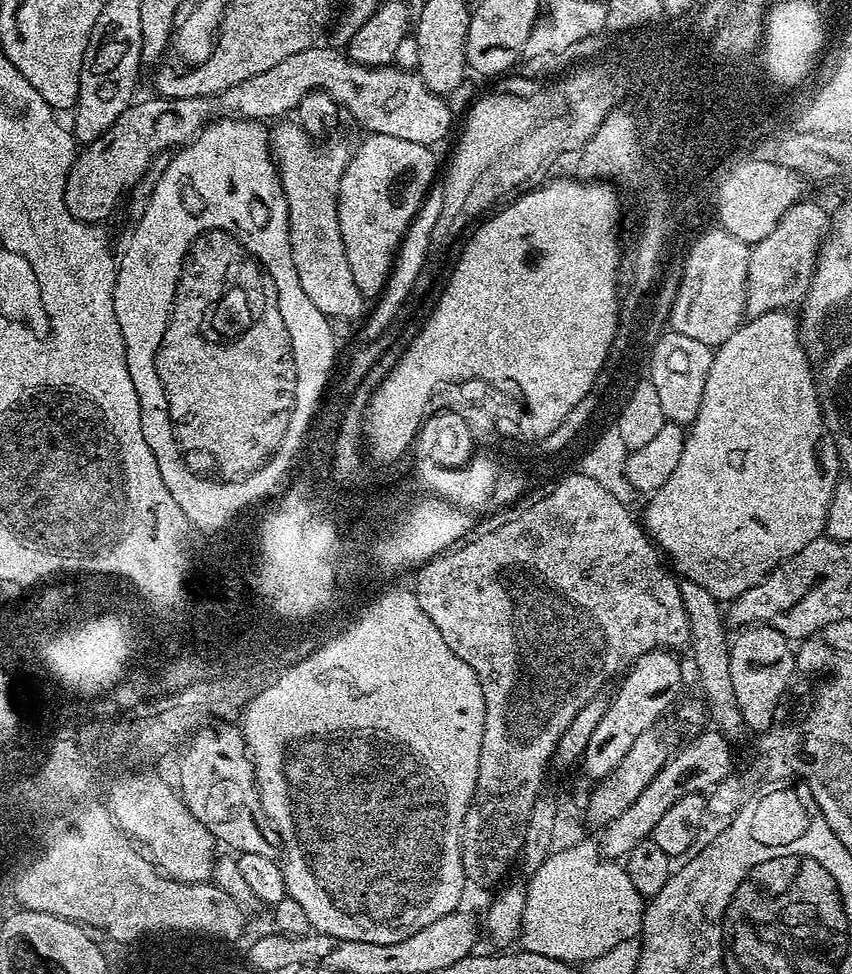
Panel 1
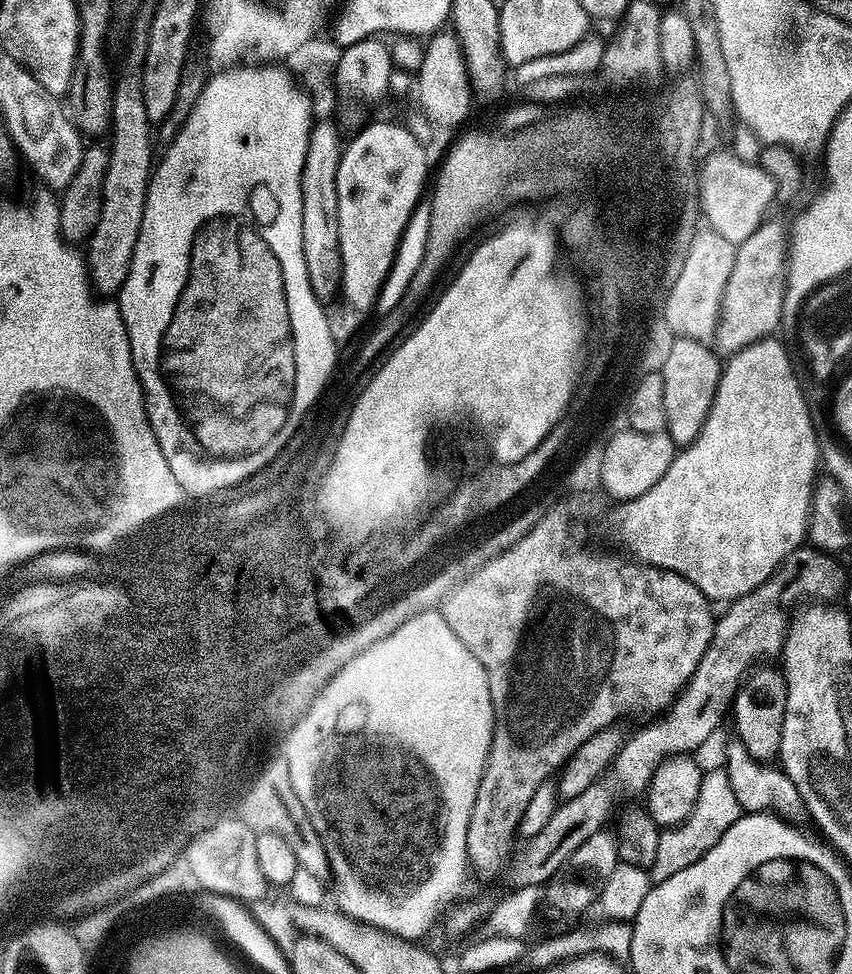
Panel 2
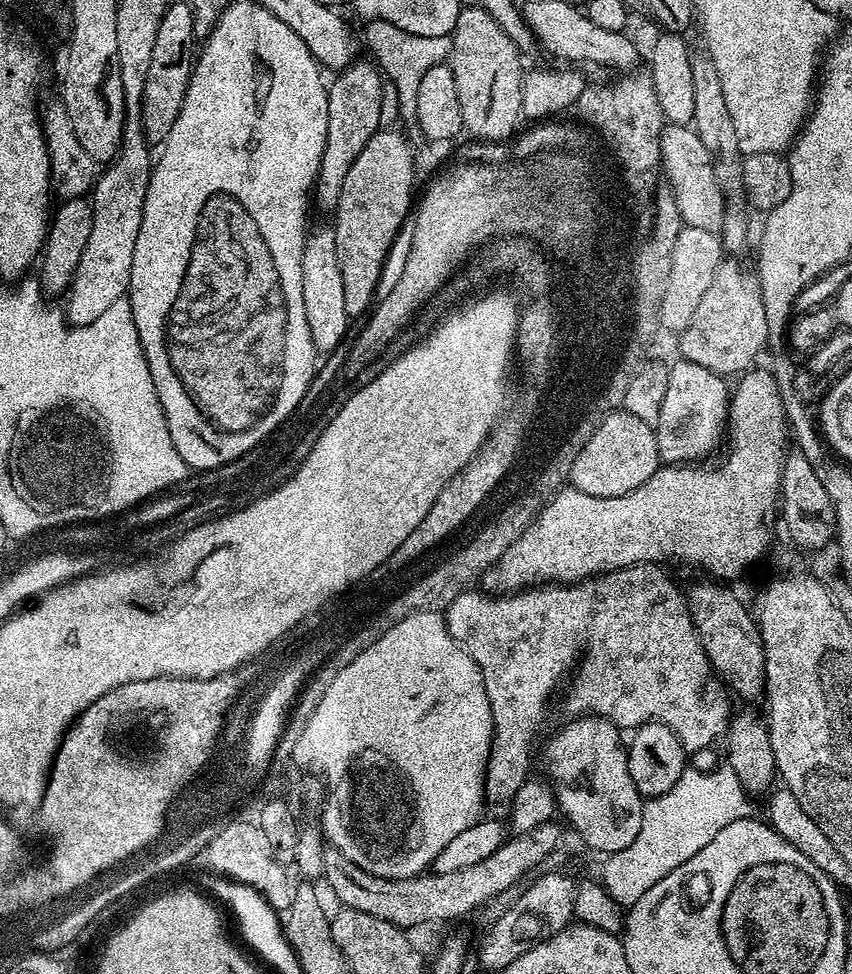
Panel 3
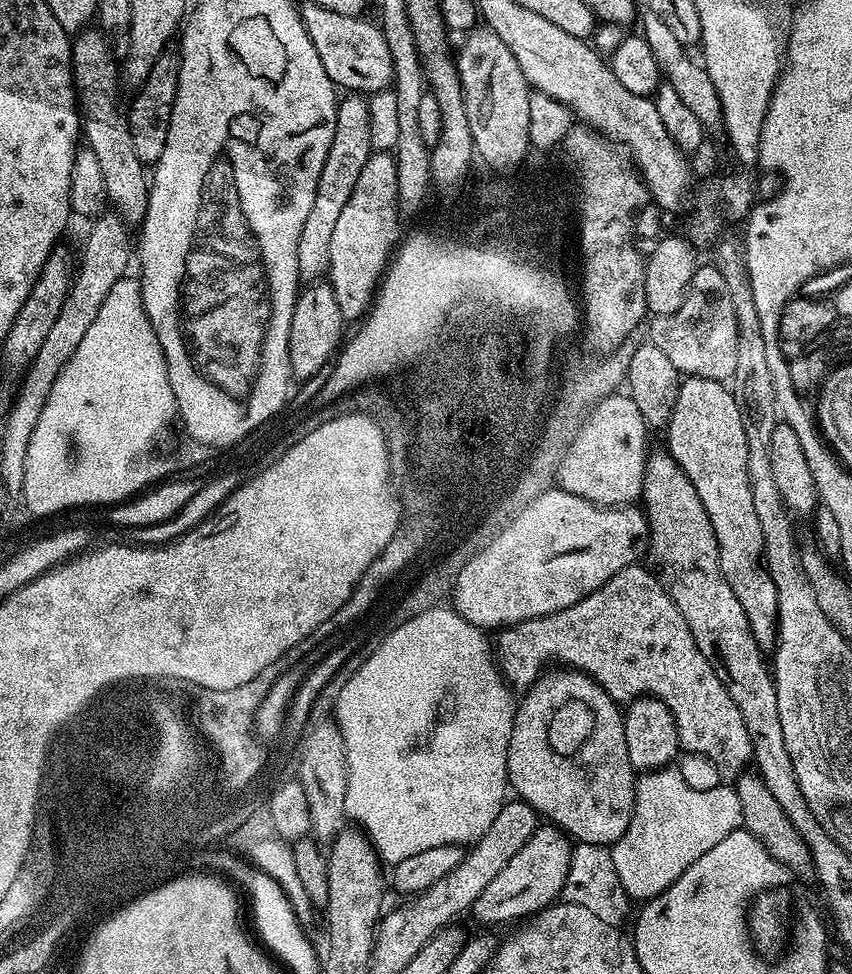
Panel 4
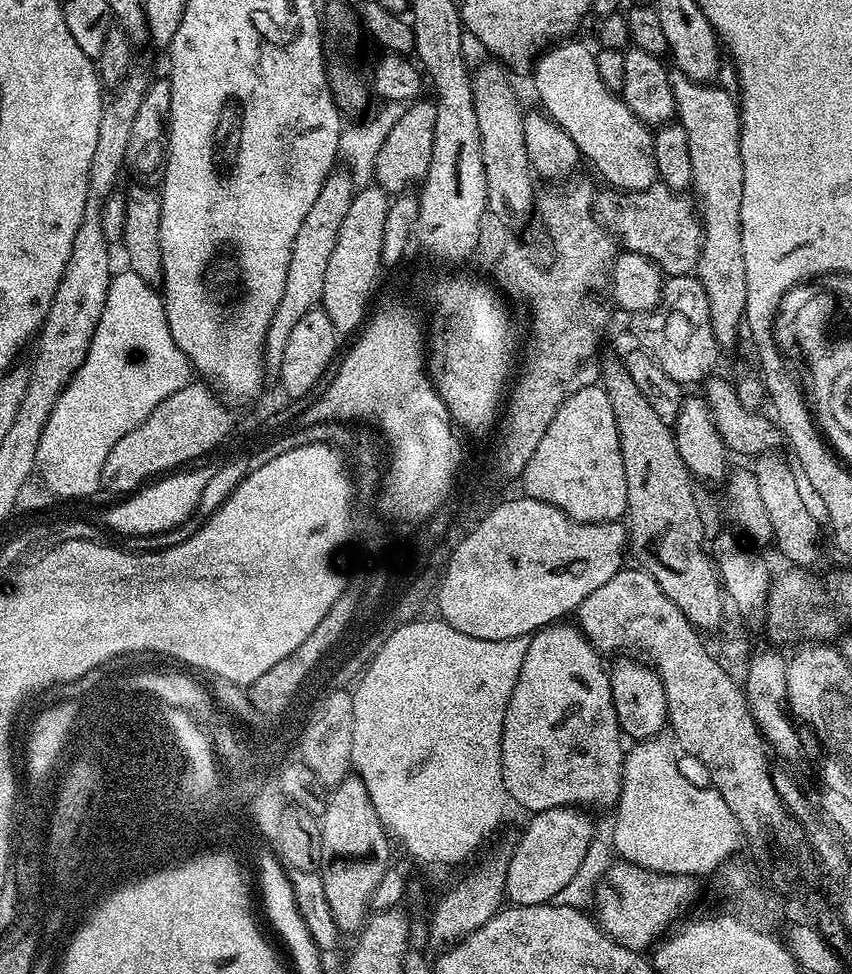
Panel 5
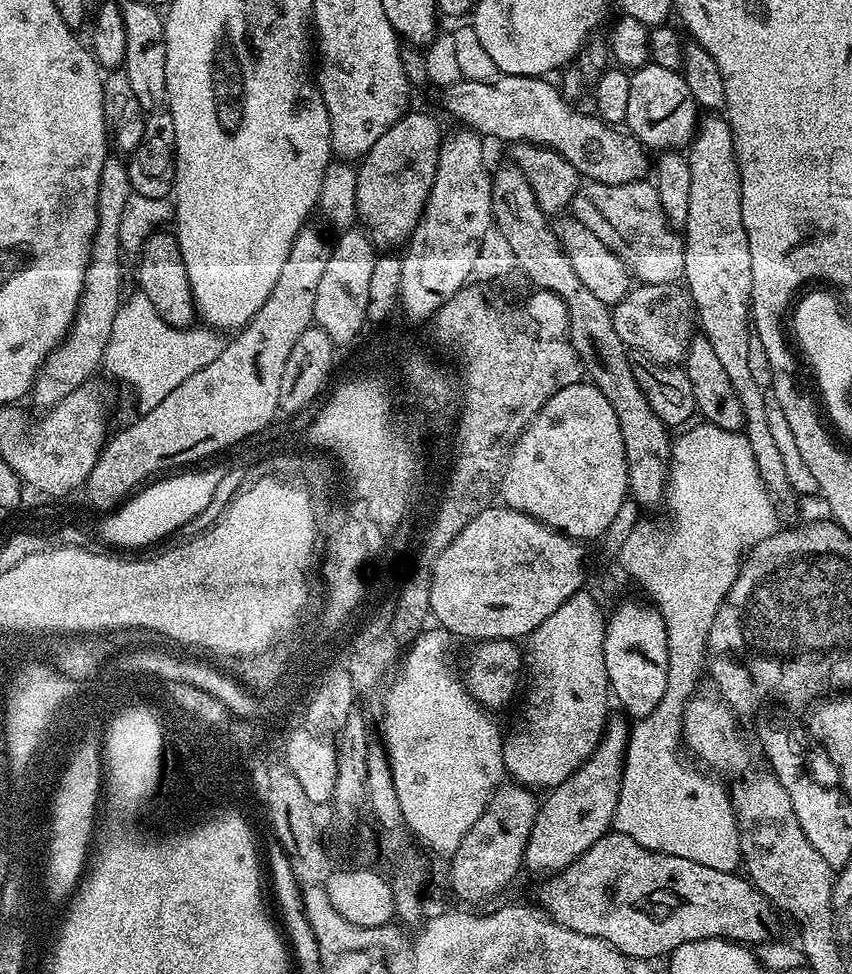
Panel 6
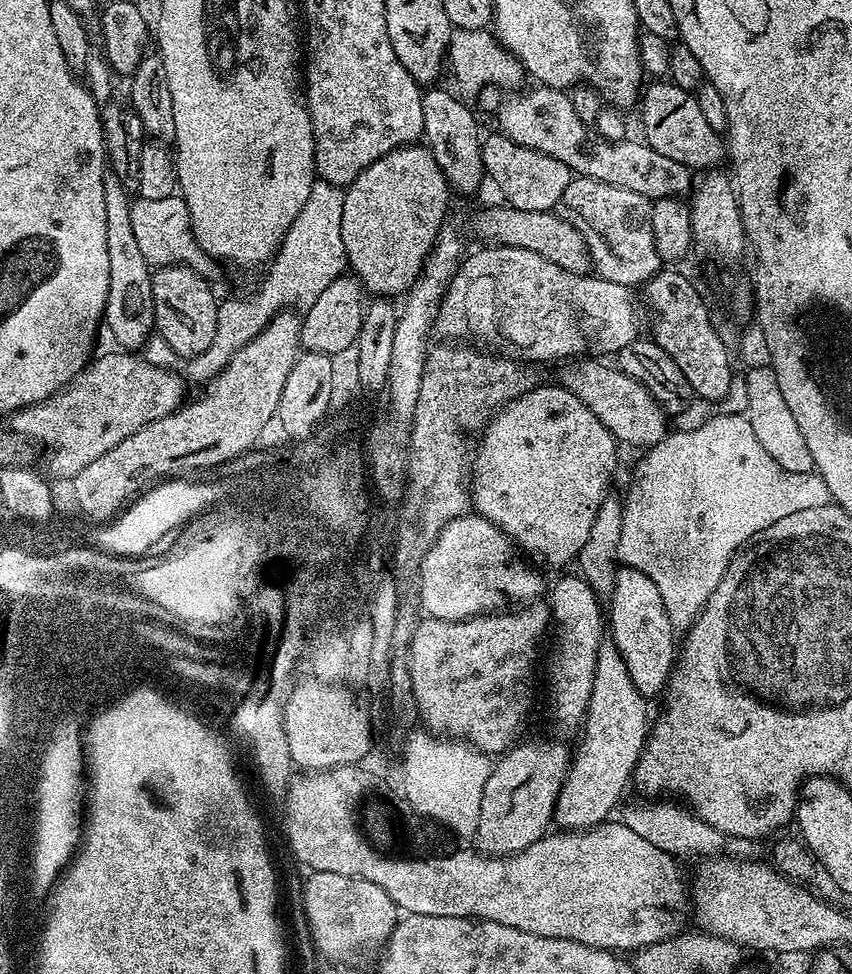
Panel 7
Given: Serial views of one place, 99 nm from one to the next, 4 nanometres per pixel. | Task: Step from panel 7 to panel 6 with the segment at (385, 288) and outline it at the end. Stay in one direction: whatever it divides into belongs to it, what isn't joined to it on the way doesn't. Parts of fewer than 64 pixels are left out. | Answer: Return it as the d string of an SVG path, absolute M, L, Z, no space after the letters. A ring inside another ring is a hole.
M405 111L403 118L370 146L356 168L356 215L380 250L399 249L411 237L434 186L442 139L440 124L428 112L412 111Z

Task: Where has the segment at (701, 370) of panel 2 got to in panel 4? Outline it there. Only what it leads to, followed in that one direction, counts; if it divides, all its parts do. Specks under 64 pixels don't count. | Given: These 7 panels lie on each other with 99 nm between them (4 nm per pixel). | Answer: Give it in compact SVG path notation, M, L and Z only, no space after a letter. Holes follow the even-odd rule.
M687 377L678 390L666 435L669 454L686 470L686 478L694 482L694 490L706 506L710 526L714 526L718 538L720 569L730 582L730 590L742 602L742 610L746 610L758 646L762 650L775 649L778 590L766 567L762 525L754 510L754 494L750 494L746 430L731 387L722 380Z

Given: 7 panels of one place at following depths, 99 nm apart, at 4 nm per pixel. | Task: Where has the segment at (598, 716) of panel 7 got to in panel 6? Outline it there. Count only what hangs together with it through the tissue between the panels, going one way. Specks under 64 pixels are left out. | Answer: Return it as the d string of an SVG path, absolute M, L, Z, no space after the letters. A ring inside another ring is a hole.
M609 719L604 728L604 737L590 754L588 761L566 782L551 789L548 796L539 801L534 826L526 842L523 867L532 872L555 874L570 866L598 838L612 828L614 810L620 797L620 783L624 773L624 751L628 749L630 724L627 719Z

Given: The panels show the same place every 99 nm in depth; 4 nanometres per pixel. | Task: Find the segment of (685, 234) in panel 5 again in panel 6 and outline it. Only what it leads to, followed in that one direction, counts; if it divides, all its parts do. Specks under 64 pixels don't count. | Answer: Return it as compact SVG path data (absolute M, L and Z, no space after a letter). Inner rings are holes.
M647 179L626 185L602 185L591 182L581 183L570 205L571 215L577 216L602 243L618 258L640 284L675 284L684 279L684 241L681 233L673 228L658 202L655 183Z

